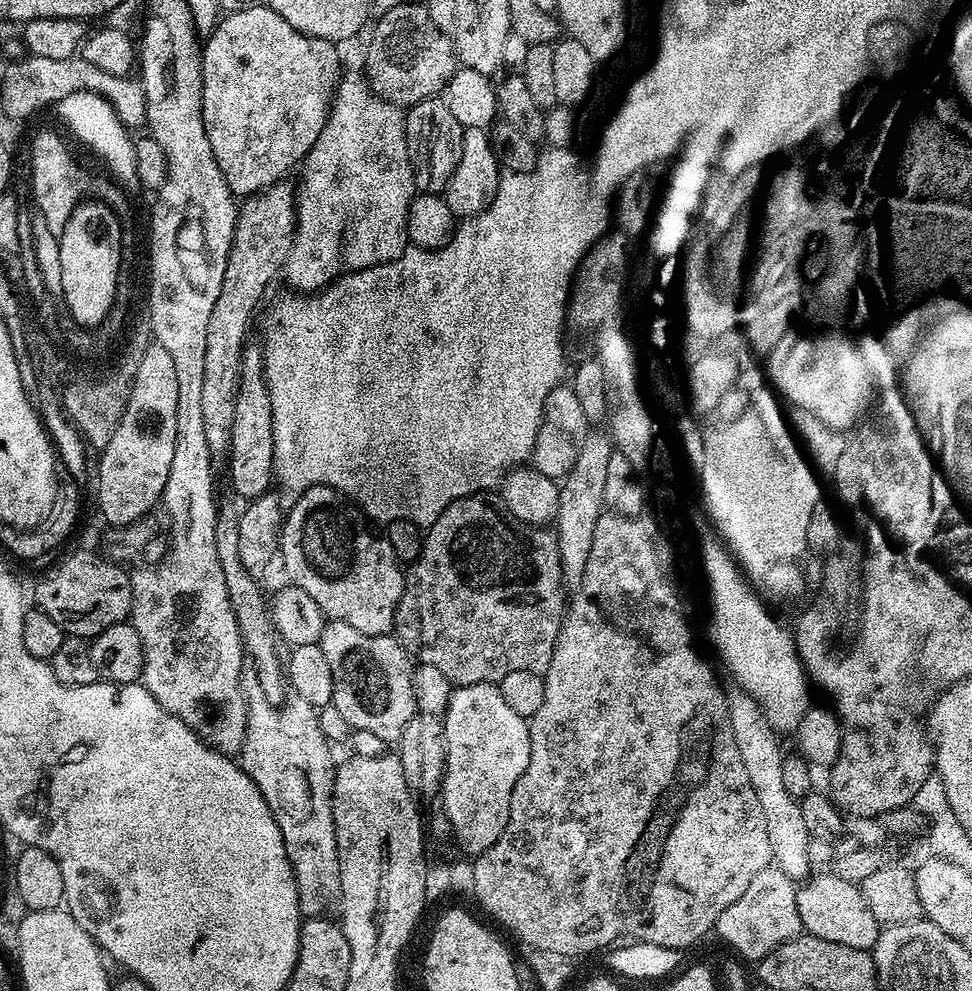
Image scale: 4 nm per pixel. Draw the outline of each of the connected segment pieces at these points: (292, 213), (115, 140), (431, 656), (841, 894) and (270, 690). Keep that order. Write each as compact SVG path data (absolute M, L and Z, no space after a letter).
M277 182L270 187L255 192L239 205L236 224L232 227L232 238L228 241L228 257L222 270L222 284L218 296L214 298L214 310L210 310L210 322L206 322L206 359L202 369L202 426L206 432L206 446L213 461L228 459L230 430L234 418L234 400L238 387L239 369L242 357L244 330L260 295L284 267L284 259L292 245L292 235L296 232L296 197L294 188L286 182Z
M74 91L57 101L54 111L68 126L69 130L104 162L107 173L127 194L141 191L142 185L137 178L136 147L129 138L125 123L114 111L104 96L90 91Z
M492 490L477 492L455 500L427 529L424 538L424 548L420 557L411 561L404 578L402 598L396 607L394 621L394 635L396 641L408 651L413 661L436 667L452 685L461 684L496 684L506 674L513 670L530 670L531 672L544 673L550 666L550 658L554 654L554 646L558 642L558 634L566 615L566 599L564 600L564 571L566 565L560 553L560 541L555 531L544 526L528 524L522 517L517 516L511 504L504 501L503 495Z
M835 874L828 876L813 875L807 882L801 883L796 889L800 927L807 935L817 936L826 942L838 942L838 946L854 946L854 950L868 952L875 948L881 929L878 927L874 914L870 914L870 906L866 906L866 898L862 898L859 887L850 882L842 882Z
M216 516L216 550L218 562L222 568L224 582L227 588L228 602L231 604L232 613L235 615L243 651L252 658L256 670L256 678L260 686L261 697L270 704L281 705L286 693L286 678L283 663L276 659L275 629L269 626L270 616L265 610L266 600L263 600L259 584L255 577L248 575L248 571L238 559L238 519L233 516Z

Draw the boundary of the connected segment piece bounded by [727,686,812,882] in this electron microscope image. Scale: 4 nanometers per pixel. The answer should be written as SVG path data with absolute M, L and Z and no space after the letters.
M736 686L727 693L731 728L738 743L739 754L750 775L751 785L758 795L765 815L766 834L769 835L770 850L775 867L780 868L794 882L805 881L810 875L810 845L812 839L803 819L800 802L789 794L783 783L782 762L785 753L781 750L778 734L766 719L760 704L743 688Z

